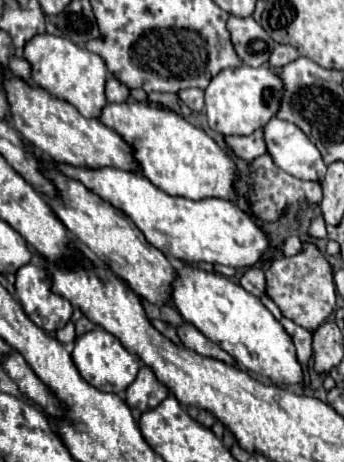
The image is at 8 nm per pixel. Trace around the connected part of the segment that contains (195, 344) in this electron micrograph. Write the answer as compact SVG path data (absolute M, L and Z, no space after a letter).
M183 324L183 326L177 328L177 334L179 334L185 348L189 348L189 350L201 354L201 356L209 356L209 358L215 358L215 360L221 360L221 362L225 362L229 366L239 368L237 360L233 360L219 344L213 344L209 338L205 338L195 326Z

